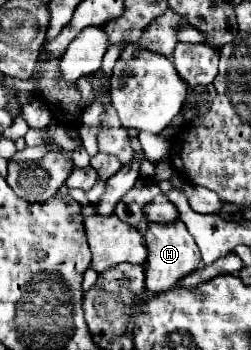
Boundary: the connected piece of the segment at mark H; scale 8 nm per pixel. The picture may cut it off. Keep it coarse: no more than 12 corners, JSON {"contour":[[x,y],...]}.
{"contour":[[181,220],[149,224],[145,286],[169,290],[201,264]]}

